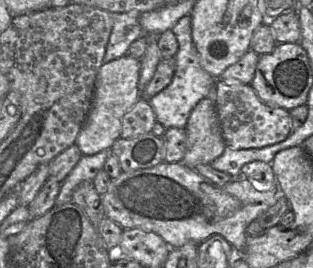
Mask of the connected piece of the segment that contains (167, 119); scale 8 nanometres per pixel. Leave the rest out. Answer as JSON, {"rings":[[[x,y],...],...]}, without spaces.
{"rings":[[[191,16],[182,17],[172,29],[178,41],[175,55],[176,70],[171,83],[161,92],[148,100],[155,113],[157,123],[165,129],[185,128],[189,115],[196,104],[208,97],[216,89],[217,79],[207,73],[200,64],[200,58],[192,41]]]}

